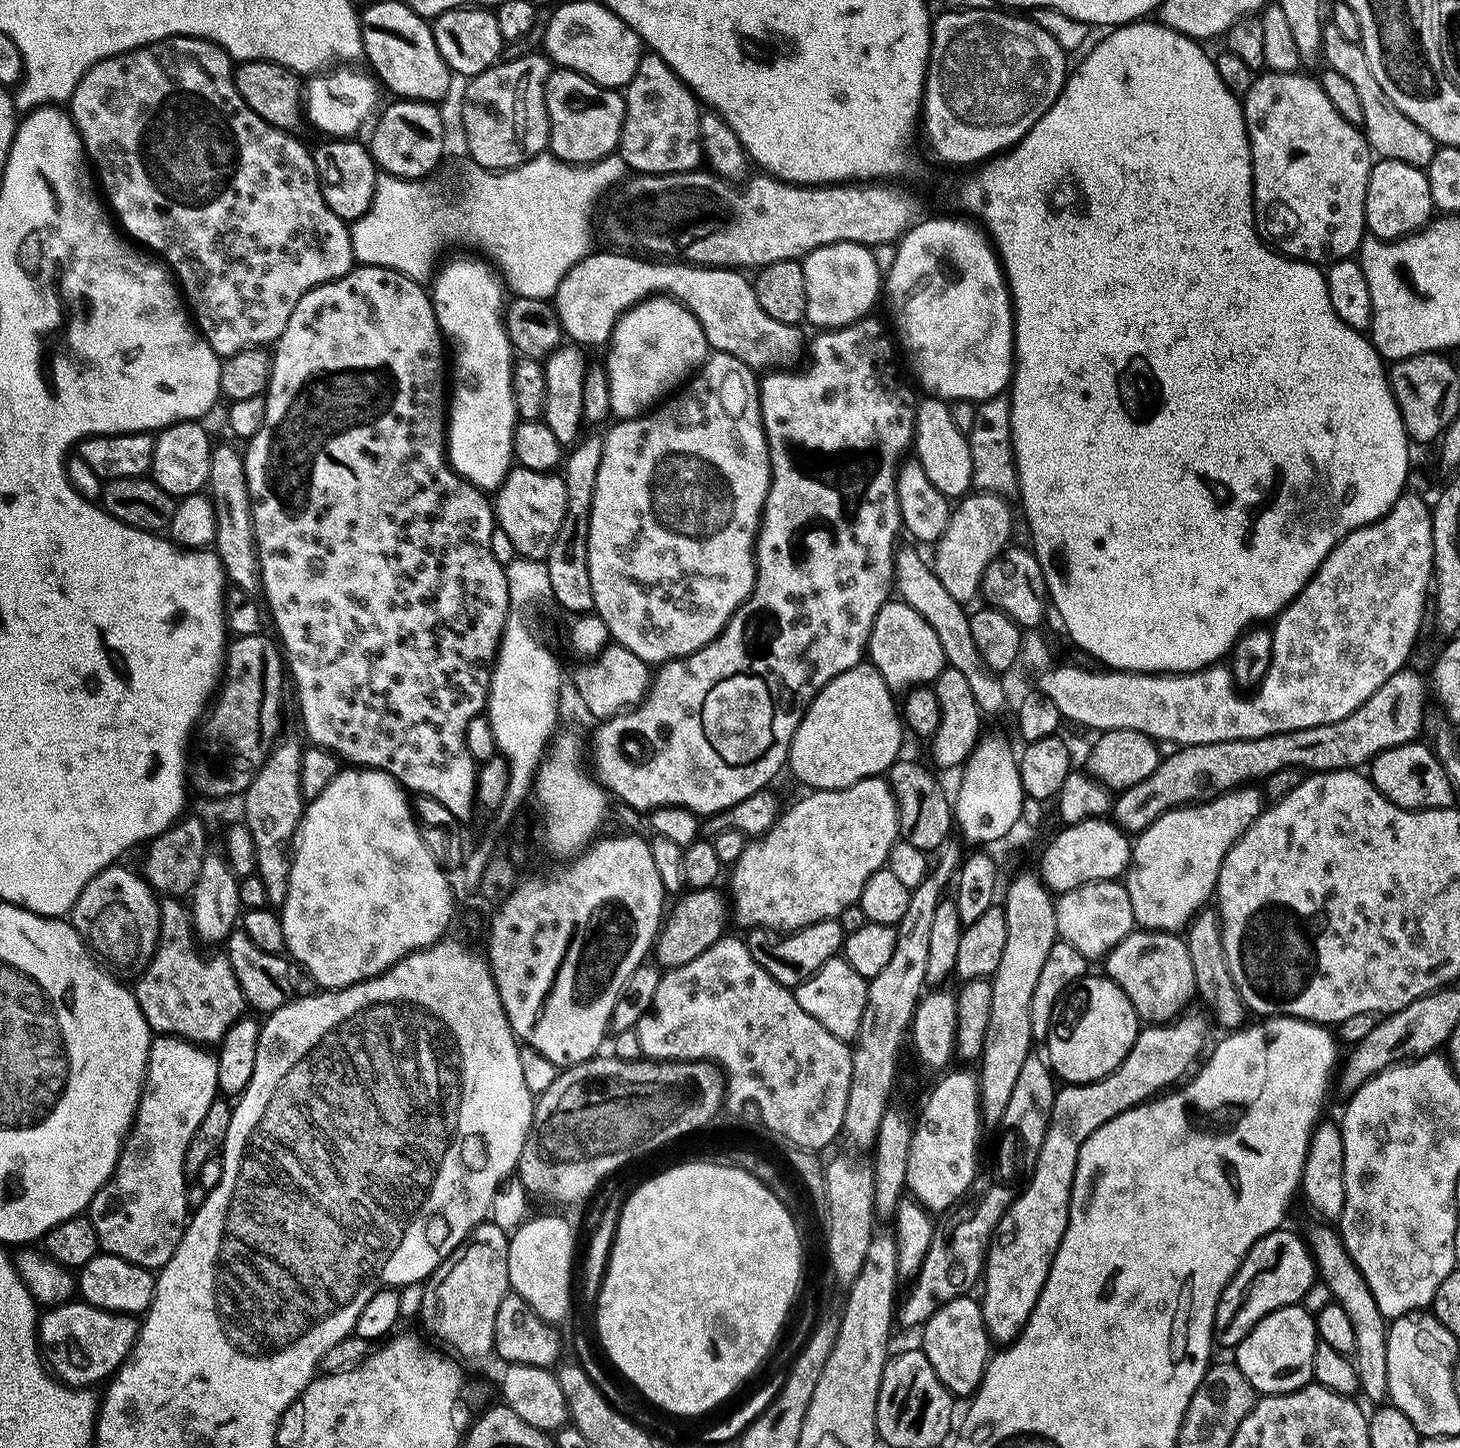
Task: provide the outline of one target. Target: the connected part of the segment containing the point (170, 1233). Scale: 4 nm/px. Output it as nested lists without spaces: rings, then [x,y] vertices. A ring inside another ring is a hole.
[[[156,1036],[150,1046],[150,1058],[148,1059],[148,1074],[144,1078],[144,1093],[140,1096],[140,1108],[136,1111],[136,1123],[132,1125],[132,1131],[128,1133],[128,1139],[124,1142],[124,1148],[120,1151],[120,1161],[116,1164],[116,1174],[108,1180],[108,1185],[94,1197],[90,1209],[90,1219],[97,1231],[100,1239],[100,1247],[107,1255],[116,1256],[124,1259],[134,1266],[146,1268],[149,1270],[162,1270],[174,1258],[178,1246],[182,1242],[184,1232],[188,1229],[190,1223],[190,1208],[188,1212],[188,1184],[189,1177],[184,1174],[186,1166],[186,1150],[190,1150],[190,1142],[197,1132],[198,1126],[202,1126],[206,1114],[210,1114],[210,1106],[221,1095],[220,1083],[218,1082],[218,1059],[212,1056],[211,1051],[205,1050],[201,1045],[191,1044],[189,1040],[180,1040],[176,1036]]]

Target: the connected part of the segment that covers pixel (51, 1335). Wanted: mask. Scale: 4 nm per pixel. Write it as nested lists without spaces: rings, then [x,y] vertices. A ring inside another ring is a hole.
[[[85,1302],[52,1306],[45,1312],[48,1313],[45,1316],[43,1313],[38,1320],[38,1347],[48,1371],[69,1388],[92,1390],[97,1387],[95,1384],[103,1385],[111,1381],[120,1367],[127,1362],[128,1355],[136,1345],[136,1339],[140,1337],[141,1321],[135,1315],[98,1309]]]

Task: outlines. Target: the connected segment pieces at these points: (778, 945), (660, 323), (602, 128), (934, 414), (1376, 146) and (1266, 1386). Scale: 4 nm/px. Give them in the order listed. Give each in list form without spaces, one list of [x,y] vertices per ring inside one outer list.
[[[823,920],[795,934],[758,928],[747,933],[746,943],[750,954],[754,954],[754,962],[758,962],[758,966],[762,966],[762,970],[766,970],[774,982],[795,990],[818,974],[826,962],[837,959],[845,951],[845,939],[846,933],[840,920]]]
[[[667,298],[646,300],[629,310],[612,331],[612,353],[608,356],[606,367],[613,381],[625,379],[625,385],[617,383],[614,388],[615,395],[624,399],[621,404],[619,401],[615,405],[617,417],[634,420],[645,415],[661,398],[671,397],[687,384],[708,359],[708,339],[700,325],[699,315],[684,306],[679,300]]]
[[[553,71],[548,78],[546,106],[550,118],[551,155],[567,164],[597,164],[620,147],[626,122],[626,96],[615,88],[603,88],[577,72]]]
[[[925,399],[925,404],[914,415],[914,456],[926,470],[926,478],[938,486],[942,495],[956,502],[973,491],[974,461],[971,458],[969,437],[958,430],[945,401]]]
[[[1374,70],[1369,72],[1348,72],[1344,75],[1350,78],[1350,83],[1354,85],[1354,90],[1358,90],[1358,98],[1362,101],[1362,114],[1364,122],[1362,131],[1368,138],[1368,145],[1373,153],[1380,160],[1397,160],[1406,162],[1415,168],[1427,169],[1428,164],[1436,156],[1438,147],[1436,141],[1422,130],[1422,126],[1414,126],[1398,106],[1394,106],[1386,98],[1386,90],[1378,83],[1378,78],[1374,78]]]
[[[1304,1306],[1279,1309],[1261,1321],[1235,1349],[1235,1363],[1242,1374],[1264,1396],[1285,1396],[1313,1383],[1318,1345],[1316,1318]]]

